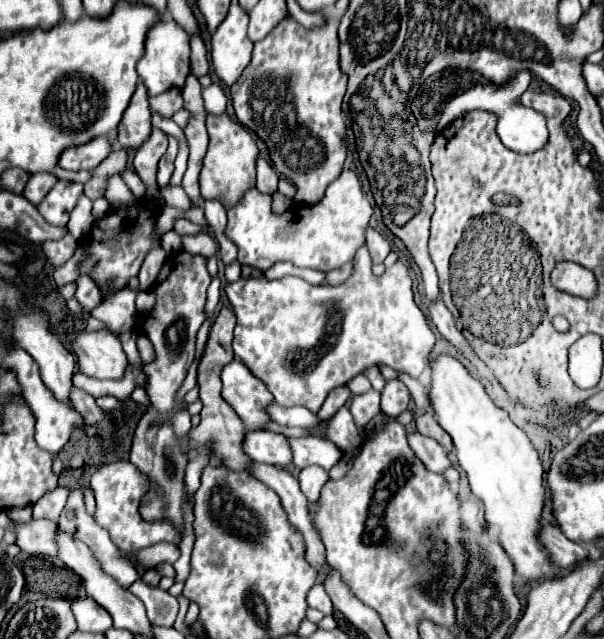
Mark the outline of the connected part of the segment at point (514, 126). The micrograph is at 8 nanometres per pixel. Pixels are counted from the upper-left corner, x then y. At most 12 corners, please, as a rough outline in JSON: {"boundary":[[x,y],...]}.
{"boundary":[[531,73],[453,97],[437,131],[479,109],[497,115],[509,149],[533,153],[547,141],[546,119],[521,105]]}

